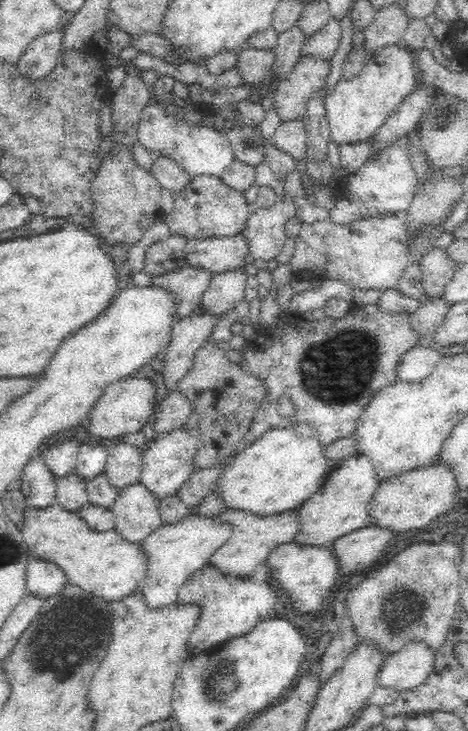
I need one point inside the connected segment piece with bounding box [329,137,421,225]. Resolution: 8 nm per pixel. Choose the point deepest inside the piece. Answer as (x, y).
(386, 186)

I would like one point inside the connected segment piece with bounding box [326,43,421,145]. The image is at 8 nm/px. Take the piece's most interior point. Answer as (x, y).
(357, 108)

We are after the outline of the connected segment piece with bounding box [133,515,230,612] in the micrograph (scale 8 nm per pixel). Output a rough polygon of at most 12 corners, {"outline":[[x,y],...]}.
{"outline":[[189,515],[137,543],[145,560],[133,594],[150,612],[184,583],[229,537]]}

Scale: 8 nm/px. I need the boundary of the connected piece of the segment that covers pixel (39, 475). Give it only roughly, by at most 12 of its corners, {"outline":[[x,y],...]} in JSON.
{"outline":[[42,458],[30,460],[21,478],[28,507],[51,506],[55,479]]}

